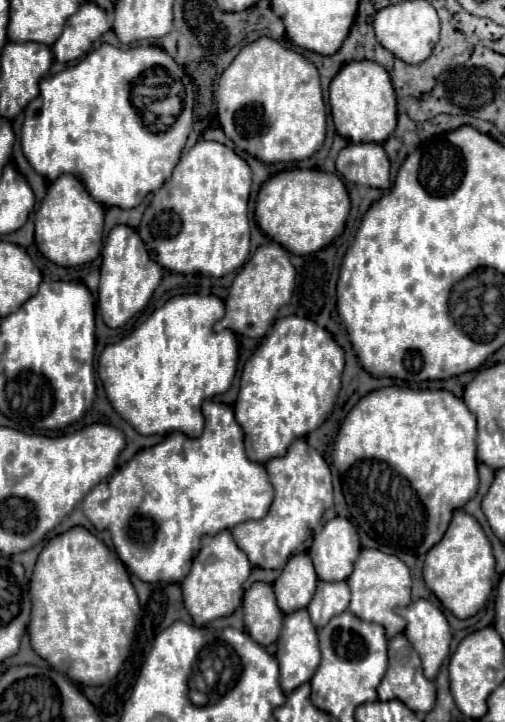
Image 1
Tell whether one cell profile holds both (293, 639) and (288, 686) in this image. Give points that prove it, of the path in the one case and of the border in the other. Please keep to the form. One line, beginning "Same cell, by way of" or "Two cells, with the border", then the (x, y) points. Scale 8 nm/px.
Same cell, by way of (288, 667), (286, 682)

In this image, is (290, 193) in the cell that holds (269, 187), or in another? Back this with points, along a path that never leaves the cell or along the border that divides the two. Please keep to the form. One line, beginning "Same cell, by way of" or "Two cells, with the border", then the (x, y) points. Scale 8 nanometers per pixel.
Same cell, by way of (287, 180)

